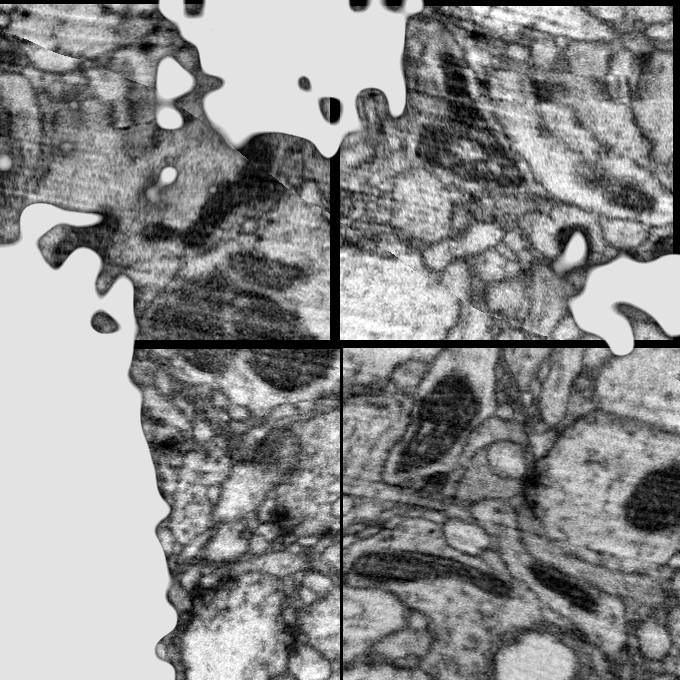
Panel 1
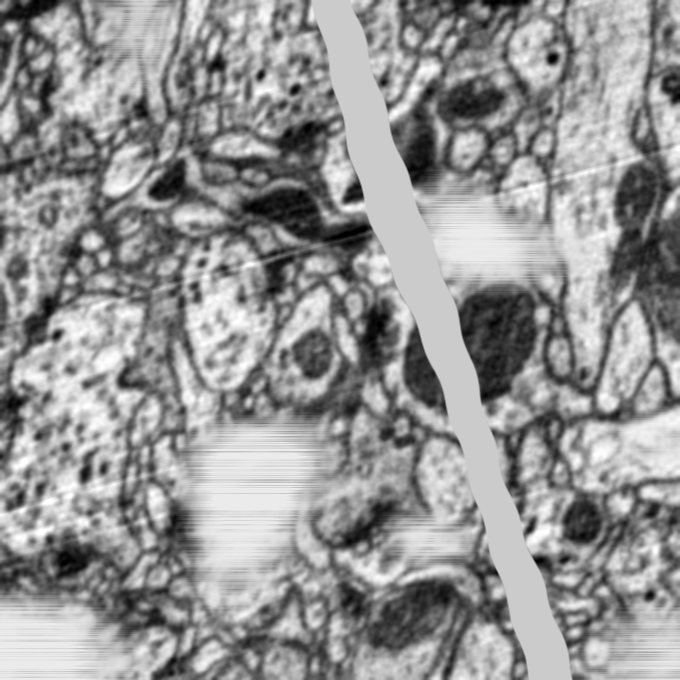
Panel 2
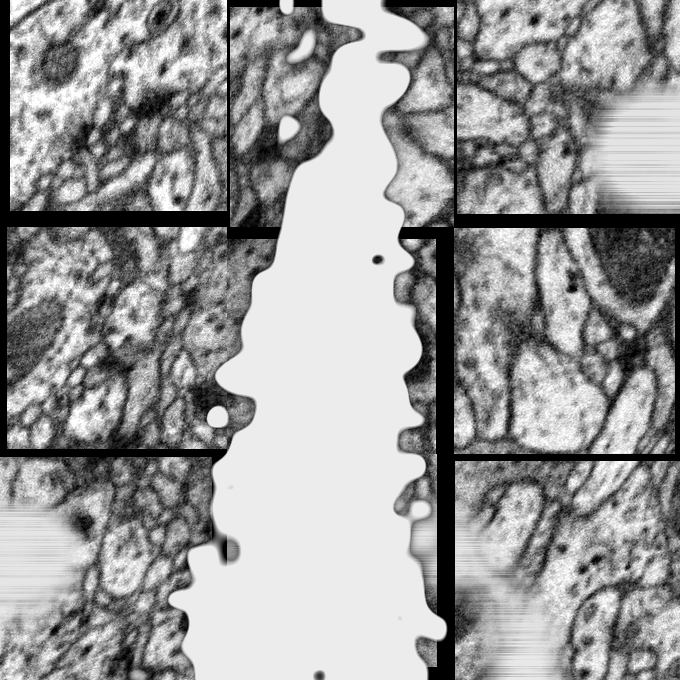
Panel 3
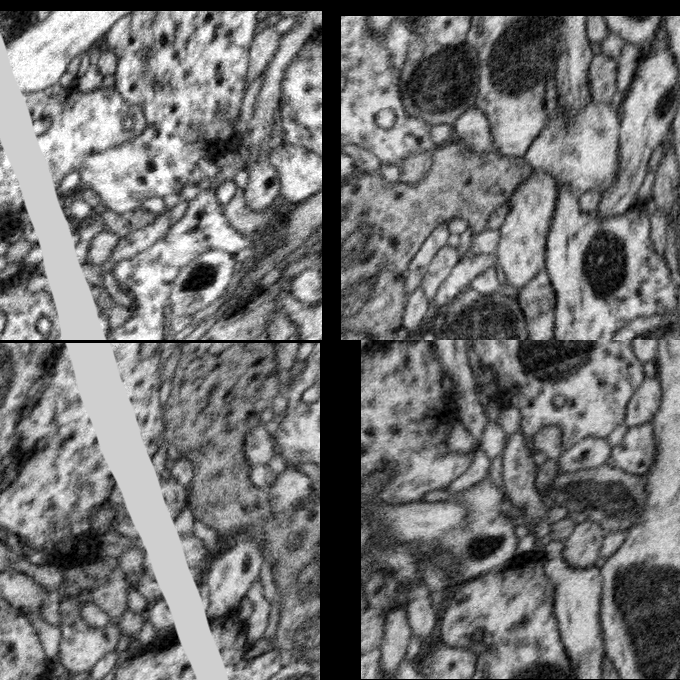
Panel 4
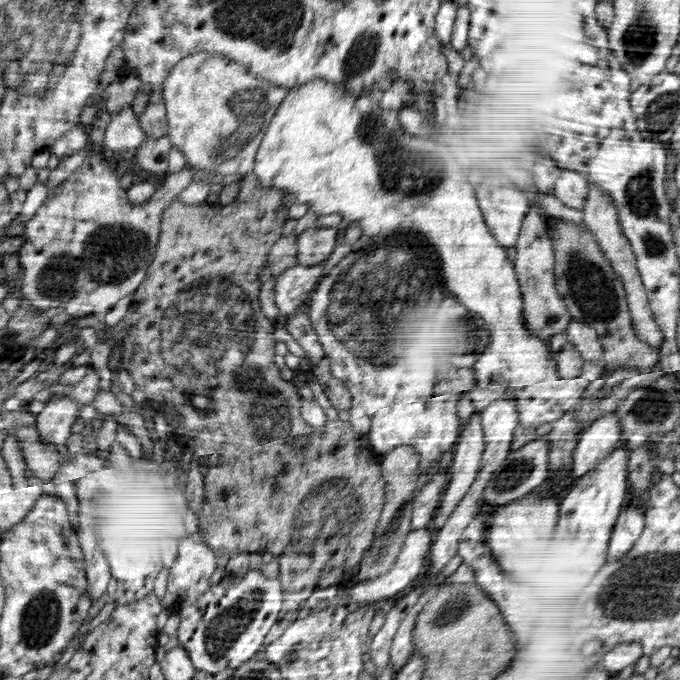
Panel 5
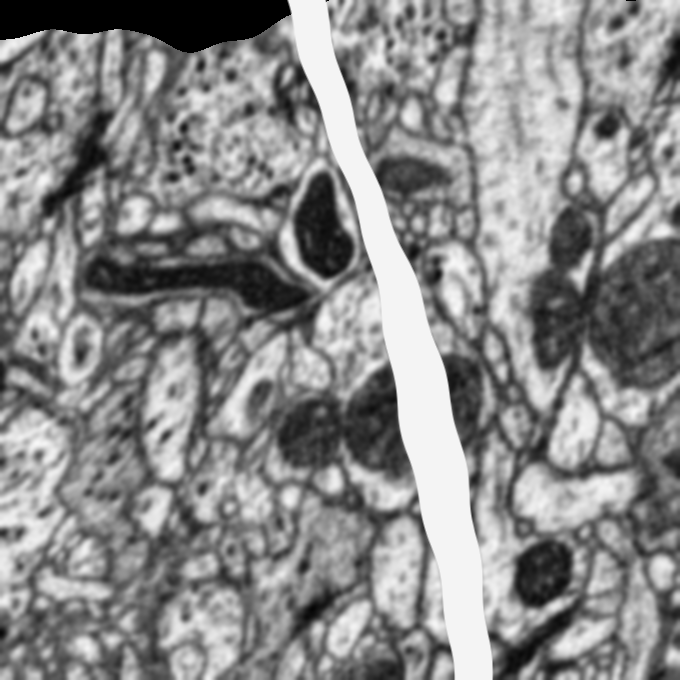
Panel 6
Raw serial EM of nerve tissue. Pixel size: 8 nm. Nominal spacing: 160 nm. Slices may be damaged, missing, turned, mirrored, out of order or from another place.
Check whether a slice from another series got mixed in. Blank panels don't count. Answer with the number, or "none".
1

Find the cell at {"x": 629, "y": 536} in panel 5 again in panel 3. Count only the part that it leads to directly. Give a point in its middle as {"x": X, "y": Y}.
{"x": 593, "y": 645}

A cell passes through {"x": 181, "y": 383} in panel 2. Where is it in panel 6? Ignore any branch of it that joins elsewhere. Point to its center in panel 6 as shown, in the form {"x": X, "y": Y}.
{"x": 152, "y": 504}

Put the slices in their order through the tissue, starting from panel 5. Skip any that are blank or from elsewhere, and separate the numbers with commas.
5, 3, 4, 6, 2

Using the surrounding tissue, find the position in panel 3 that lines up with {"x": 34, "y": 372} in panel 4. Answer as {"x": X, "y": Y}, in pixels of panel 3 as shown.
{"x": 95, "y": 297}

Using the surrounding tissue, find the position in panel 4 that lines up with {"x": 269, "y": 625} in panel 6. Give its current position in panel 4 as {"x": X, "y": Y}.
{"x": 394, "y": 237}

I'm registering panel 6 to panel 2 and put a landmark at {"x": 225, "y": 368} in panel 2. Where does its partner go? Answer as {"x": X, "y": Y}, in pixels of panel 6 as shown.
{"x": 161, "y": 461}

